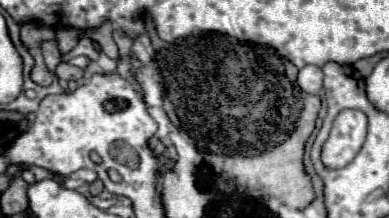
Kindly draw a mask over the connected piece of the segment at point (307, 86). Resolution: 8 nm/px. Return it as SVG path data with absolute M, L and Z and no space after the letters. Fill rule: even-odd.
M306 65L298 71L298 85L302 87L302 91L318 95L322 89L322 77L324 77L324 73L320 67Z

